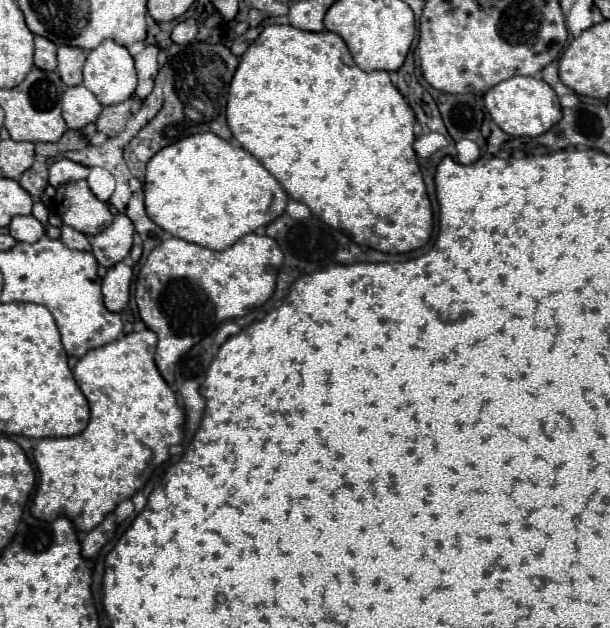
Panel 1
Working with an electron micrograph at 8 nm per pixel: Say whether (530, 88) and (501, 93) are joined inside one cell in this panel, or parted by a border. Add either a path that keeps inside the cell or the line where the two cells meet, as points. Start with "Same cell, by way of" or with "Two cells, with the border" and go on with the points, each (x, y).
Same cell, by way of (518, 80), (512, 84)

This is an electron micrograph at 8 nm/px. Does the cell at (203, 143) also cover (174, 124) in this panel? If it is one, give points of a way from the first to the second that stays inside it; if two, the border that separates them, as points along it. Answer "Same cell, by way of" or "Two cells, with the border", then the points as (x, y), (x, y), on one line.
Two cells, with the border (153, 158), (162, 148), (202, 132), (212, 132), (212, 134), (216, 134), (216, 136), (223, 138), (226, 142), (231, 142)

